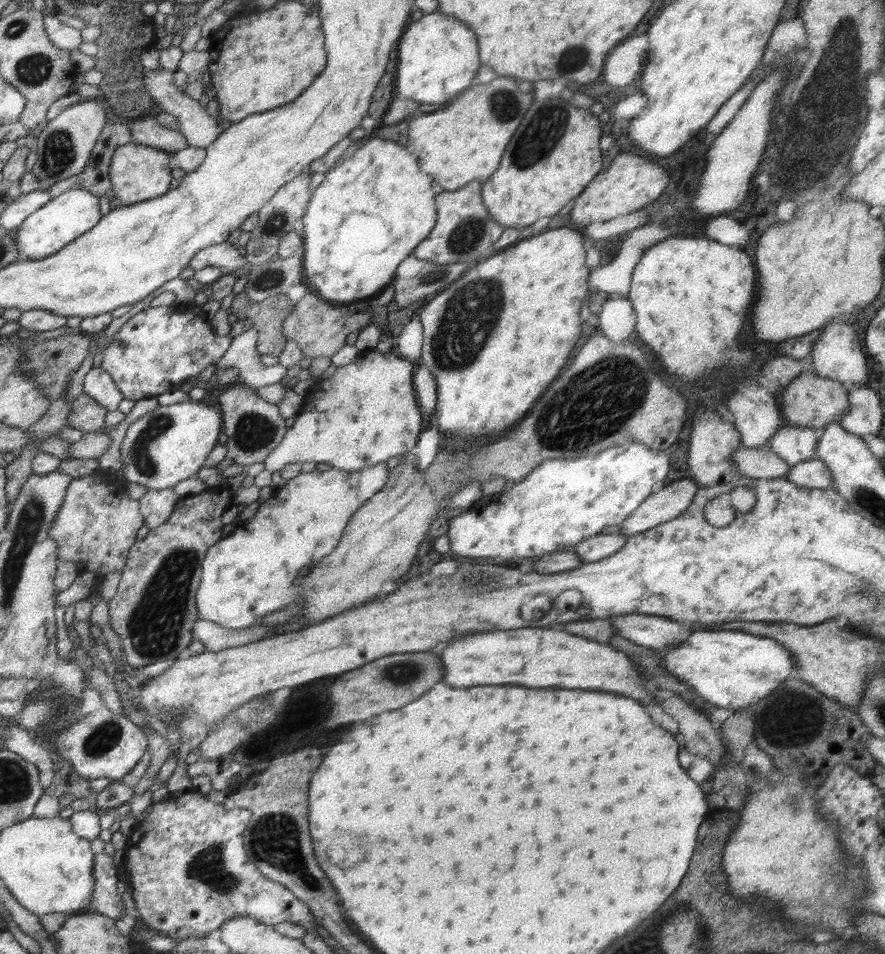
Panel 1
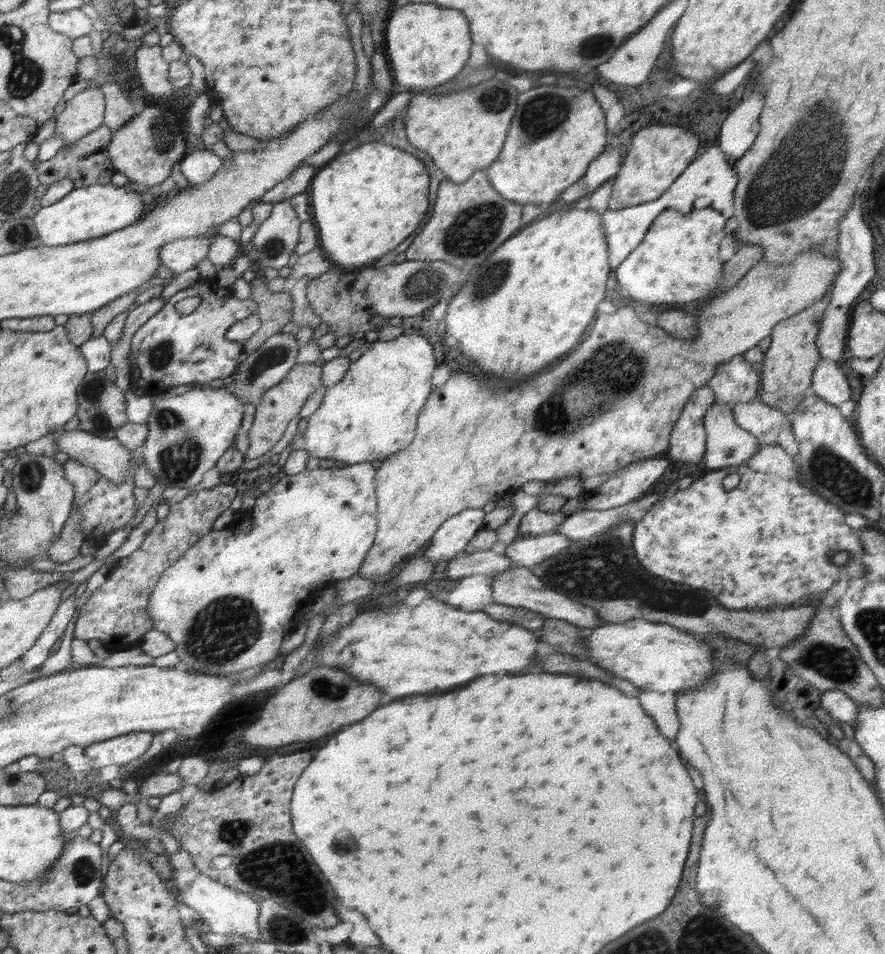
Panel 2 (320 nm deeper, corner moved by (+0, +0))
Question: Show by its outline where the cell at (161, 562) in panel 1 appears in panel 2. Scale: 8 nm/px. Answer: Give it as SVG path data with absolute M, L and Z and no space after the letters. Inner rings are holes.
M224 482L212 489L190 493L184 500L170 506L164 520L160 520L144 538L139 549L127 557L118 559L109 571L109 577L84 604L75 621L75 638L78 640L110 640L116 636L128 636L130 642L140 638L154 627L147 613L150 596L164 570L178 561L192 545L198 543L212 530L214 520L236 498L236 488Z

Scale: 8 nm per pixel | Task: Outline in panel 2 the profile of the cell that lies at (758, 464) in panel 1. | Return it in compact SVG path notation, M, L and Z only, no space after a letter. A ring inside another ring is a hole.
M716 401L706 418L706 456L702 462L714 471L726 466L738 466L750 460L760 442L755 436L740 428L728 405Z

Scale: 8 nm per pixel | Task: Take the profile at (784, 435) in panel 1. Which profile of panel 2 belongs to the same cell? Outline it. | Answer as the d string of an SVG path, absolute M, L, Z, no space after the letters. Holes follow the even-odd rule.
M756 399L735 404L731 411L735 423L755 436L758 442L780 445L778 437L780 431L786 429L786 420L789 418L786 413Z

